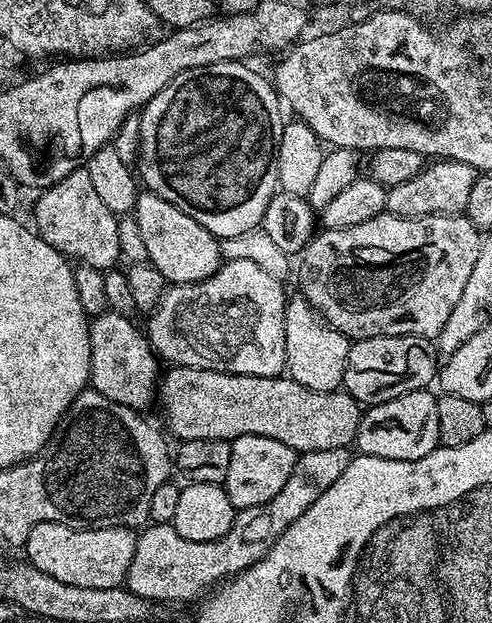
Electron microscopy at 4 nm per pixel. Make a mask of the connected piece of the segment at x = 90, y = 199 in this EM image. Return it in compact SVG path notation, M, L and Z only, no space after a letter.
M88 168L71 171L71 175L59 179L59 183L40 190L38 197L41 198L33 205L32 224L37 236L55 247L55 251L62 253L66 259L102 271L114 268L122 260L119 251L118 214L99 200Z

